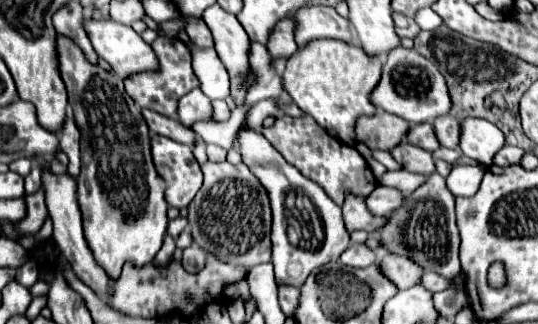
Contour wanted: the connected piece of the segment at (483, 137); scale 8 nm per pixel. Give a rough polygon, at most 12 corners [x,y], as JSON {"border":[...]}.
{"border":[[462,120],[460,150],[490,168],[504,148],[492,122]]}

